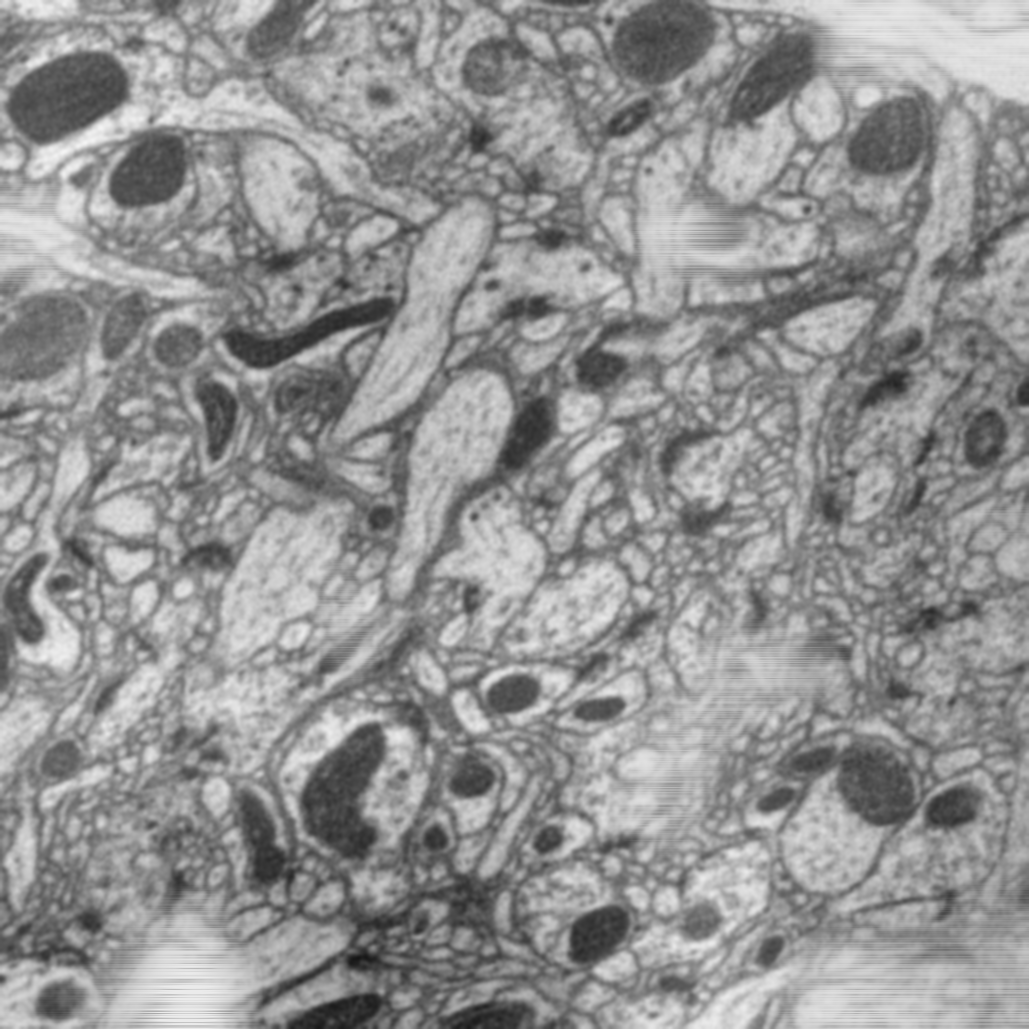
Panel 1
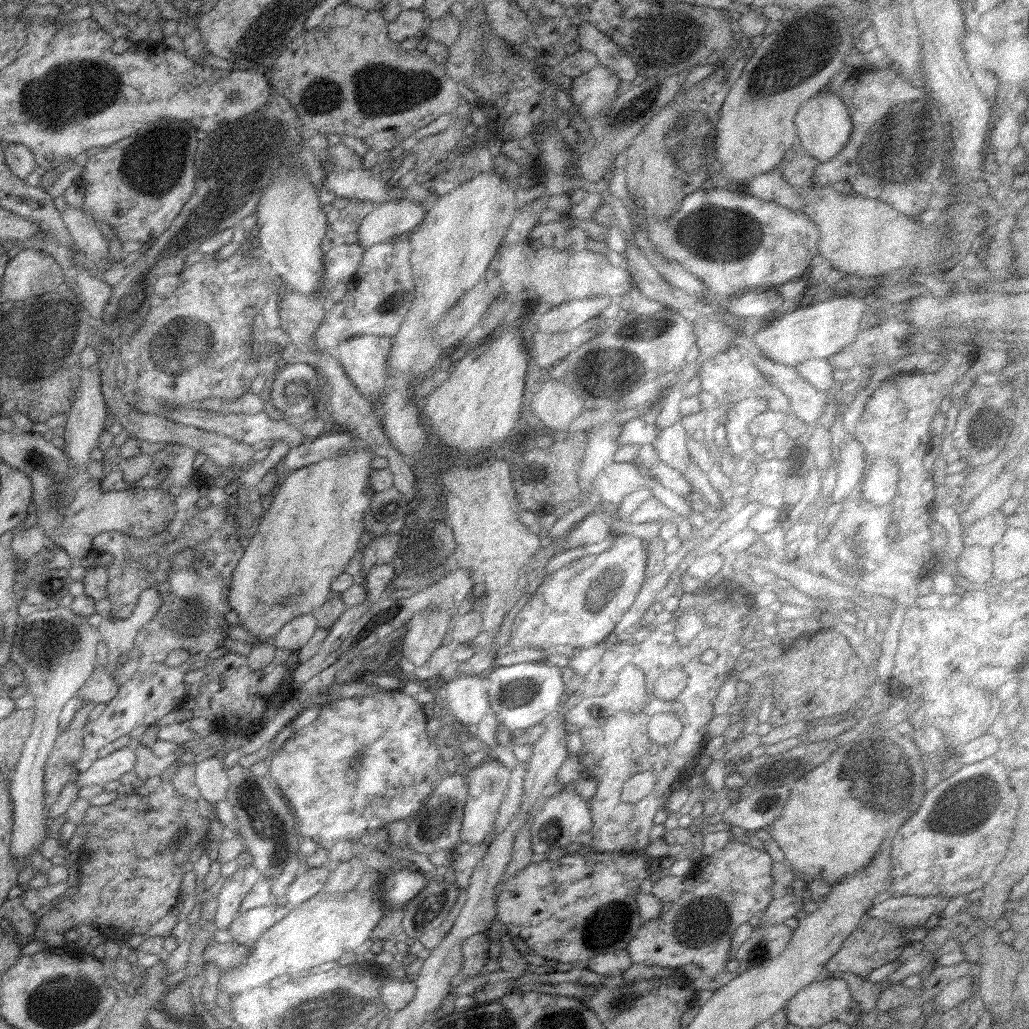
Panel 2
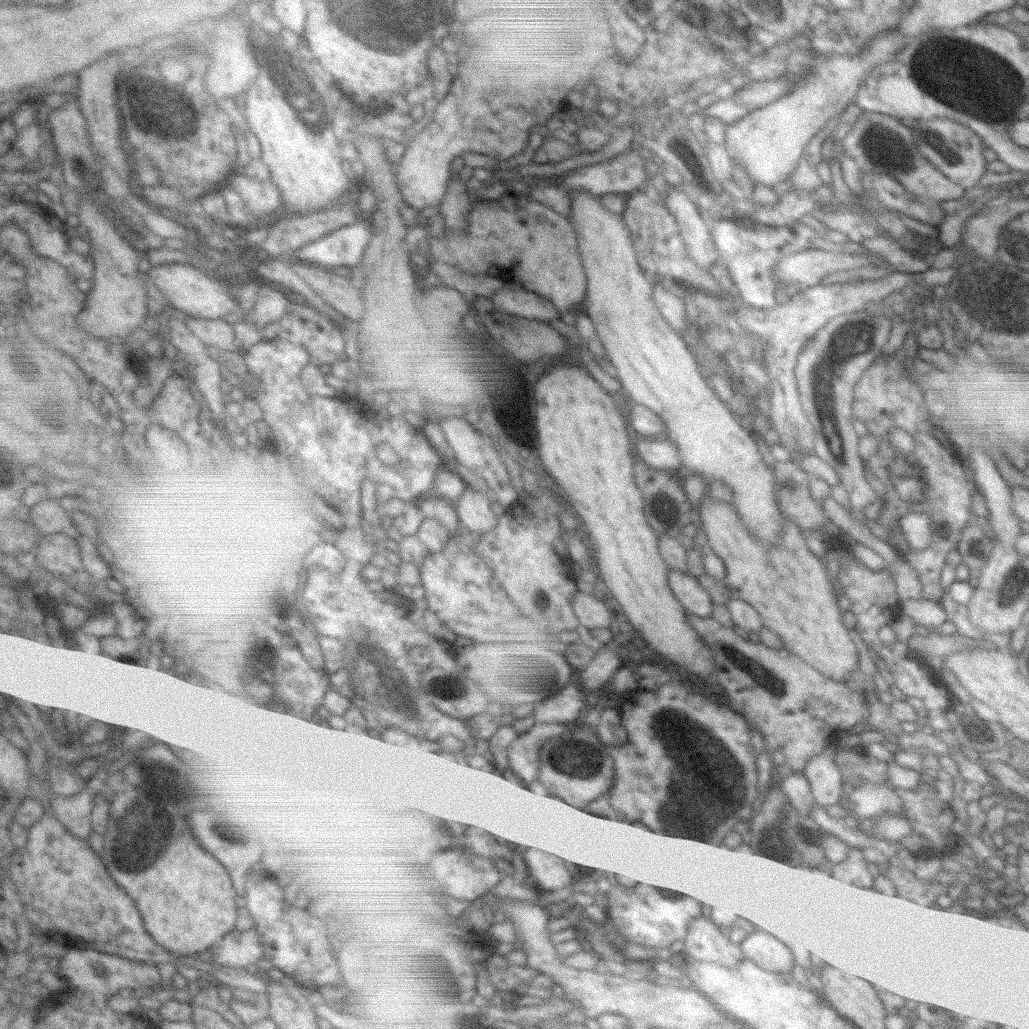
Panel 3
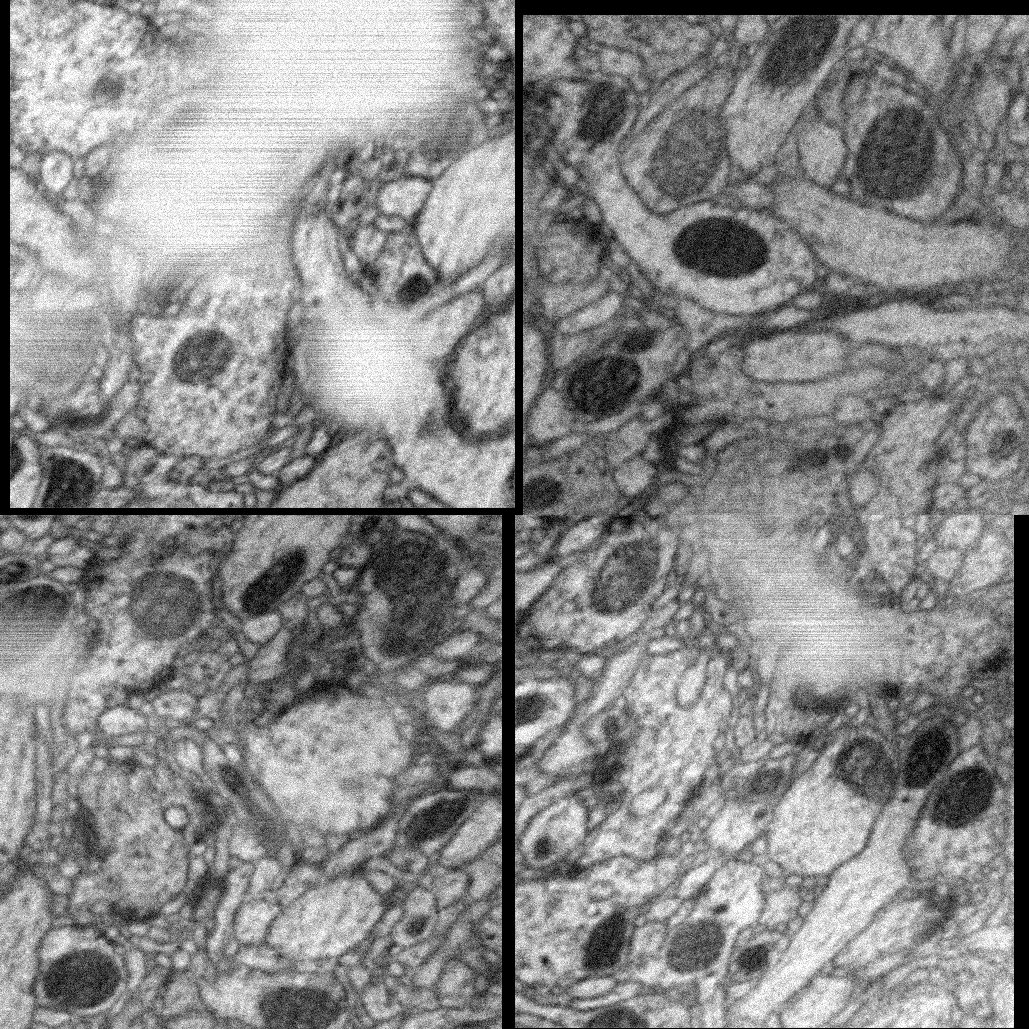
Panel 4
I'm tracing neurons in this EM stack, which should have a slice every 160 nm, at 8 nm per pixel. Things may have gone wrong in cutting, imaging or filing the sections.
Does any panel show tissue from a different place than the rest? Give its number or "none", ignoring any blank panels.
none

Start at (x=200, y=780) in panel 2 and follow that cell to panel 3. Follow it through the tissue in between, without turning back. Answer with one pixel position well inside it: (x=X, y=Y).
(x=826, y=777)

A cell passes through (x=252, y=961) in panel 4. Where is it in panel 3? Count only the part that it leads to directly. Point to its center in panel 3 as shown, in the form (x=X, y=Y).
(x=850, y=875)

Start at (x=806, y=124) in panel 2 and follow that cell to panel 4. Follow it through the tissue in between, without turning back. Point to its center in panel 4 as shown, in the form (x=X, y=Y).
(x=820, y=150)

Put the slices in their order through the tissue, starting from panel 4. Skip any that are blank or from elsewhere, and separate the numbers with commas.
4, 2, 1, 3

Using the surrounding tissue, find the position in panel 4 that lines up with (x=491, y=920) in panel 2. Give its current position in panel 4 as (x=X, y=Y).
(x=473, y=941)

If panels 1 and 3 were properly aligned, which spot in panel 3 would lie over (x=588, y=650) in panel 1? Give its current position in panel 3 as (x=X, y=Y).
(x=447, y=628)

